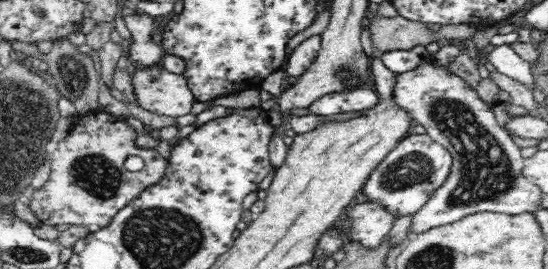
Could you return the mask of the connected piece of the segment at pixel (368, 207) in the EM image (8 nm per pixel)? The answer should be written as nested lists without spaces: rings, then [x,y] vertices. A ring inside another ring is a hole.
[[[377,200],[356,204],[349,216],[353,216],[351,241],[357,240],[367,247],[375,247],[393,229],[397,216]]]

